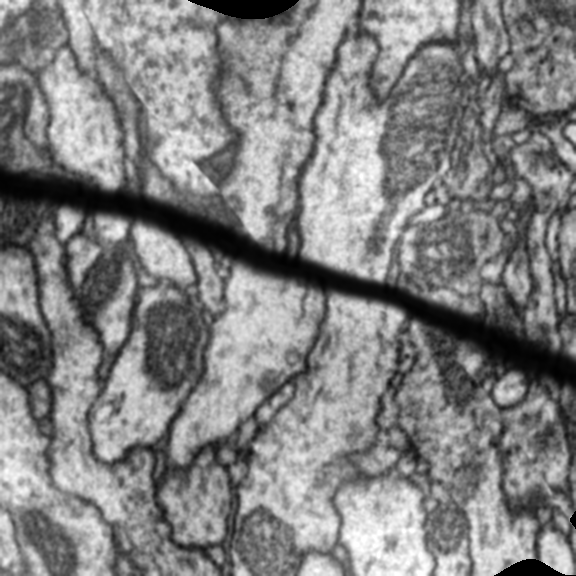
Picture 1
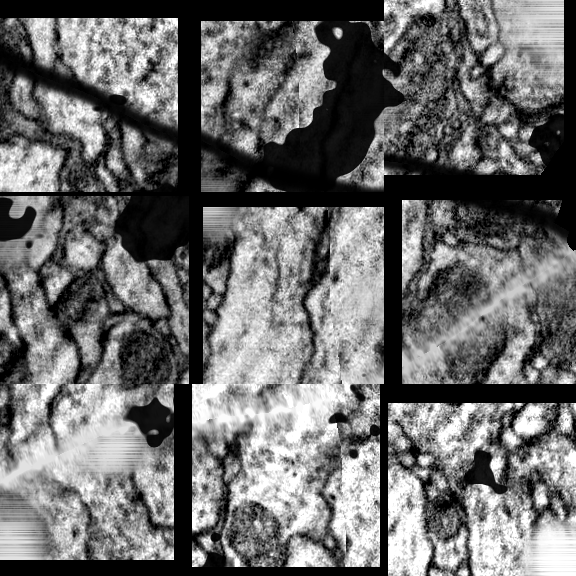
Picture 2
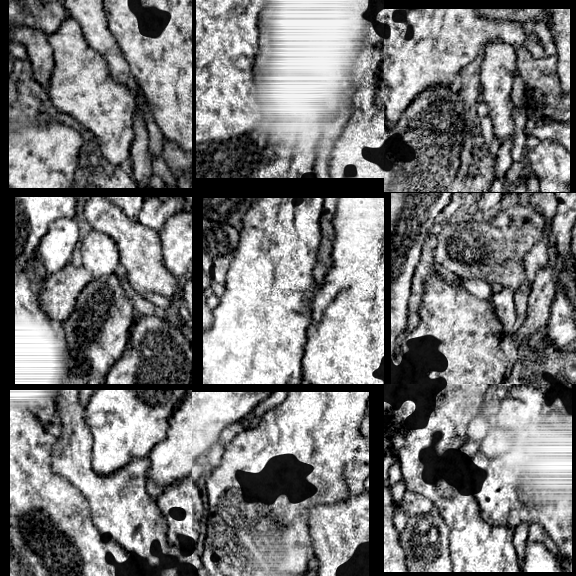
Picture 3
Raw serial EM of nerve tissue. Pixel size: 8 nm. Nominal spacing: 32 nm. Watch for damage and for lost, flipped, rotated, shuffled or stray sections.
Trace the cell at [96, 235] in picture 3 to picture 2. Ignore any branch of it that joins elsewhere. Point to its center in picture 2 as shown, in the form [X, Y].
[82, 250]

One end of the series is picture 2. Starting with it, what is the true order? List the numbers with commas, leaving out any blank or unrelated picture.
2, 1, 3

